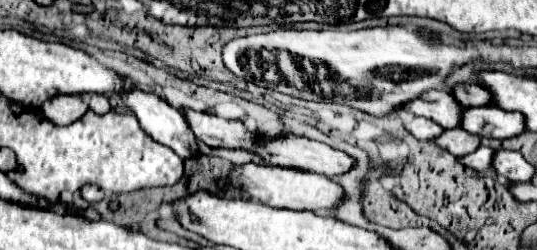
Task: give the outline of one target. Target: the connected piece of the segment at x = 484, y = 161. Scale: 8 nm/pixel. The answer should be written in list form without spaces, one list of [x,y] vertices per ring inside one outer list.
[[[479,146],[475,152],[471,152],[469,156],[461,156],[459,160],[461,160],[461,164],[465,164],[467,168],[473,168],[473,170],[487,170],[487,168],[491,168],[493,148]]]

